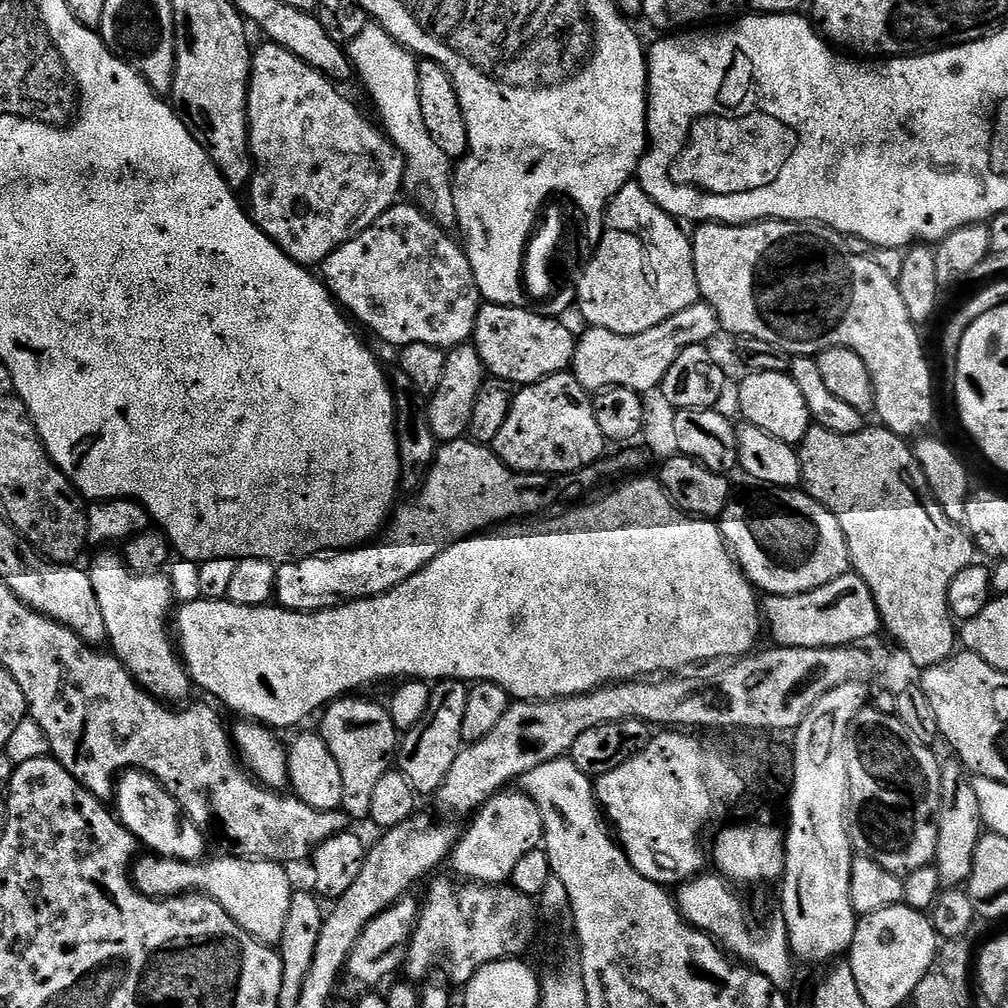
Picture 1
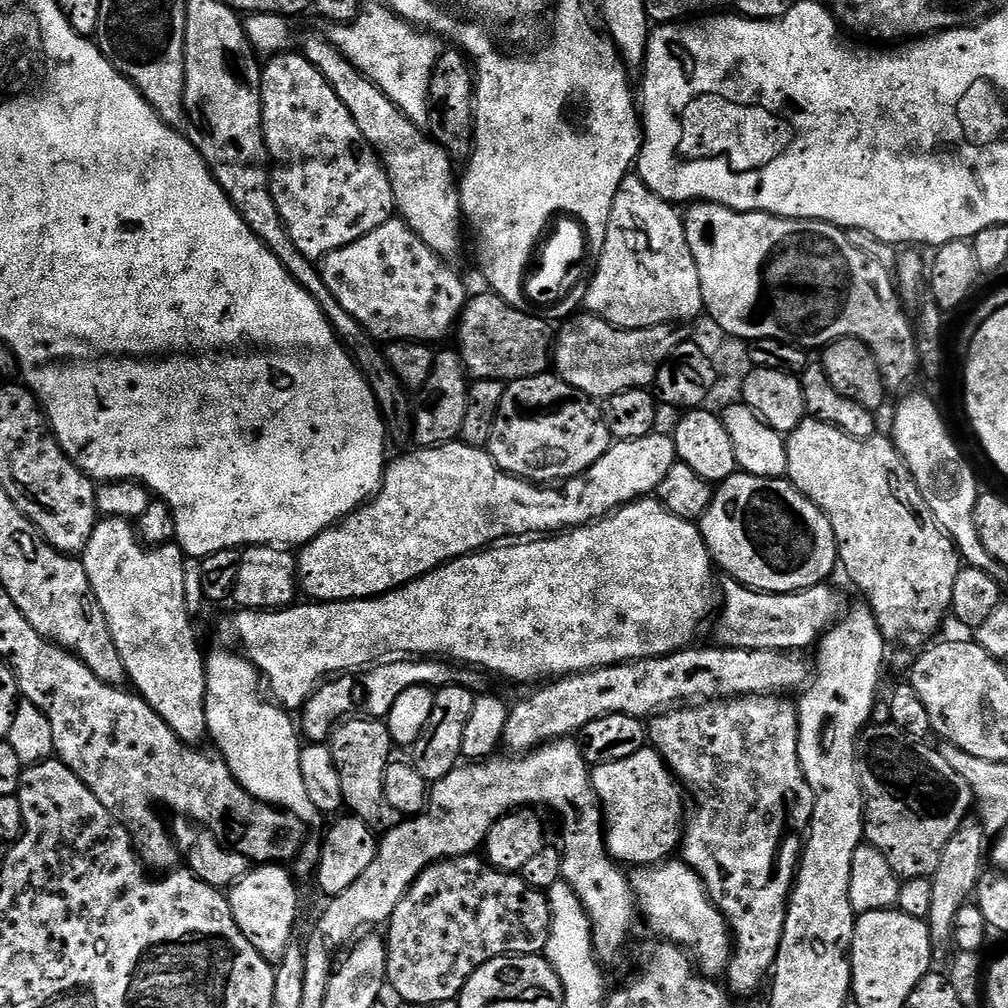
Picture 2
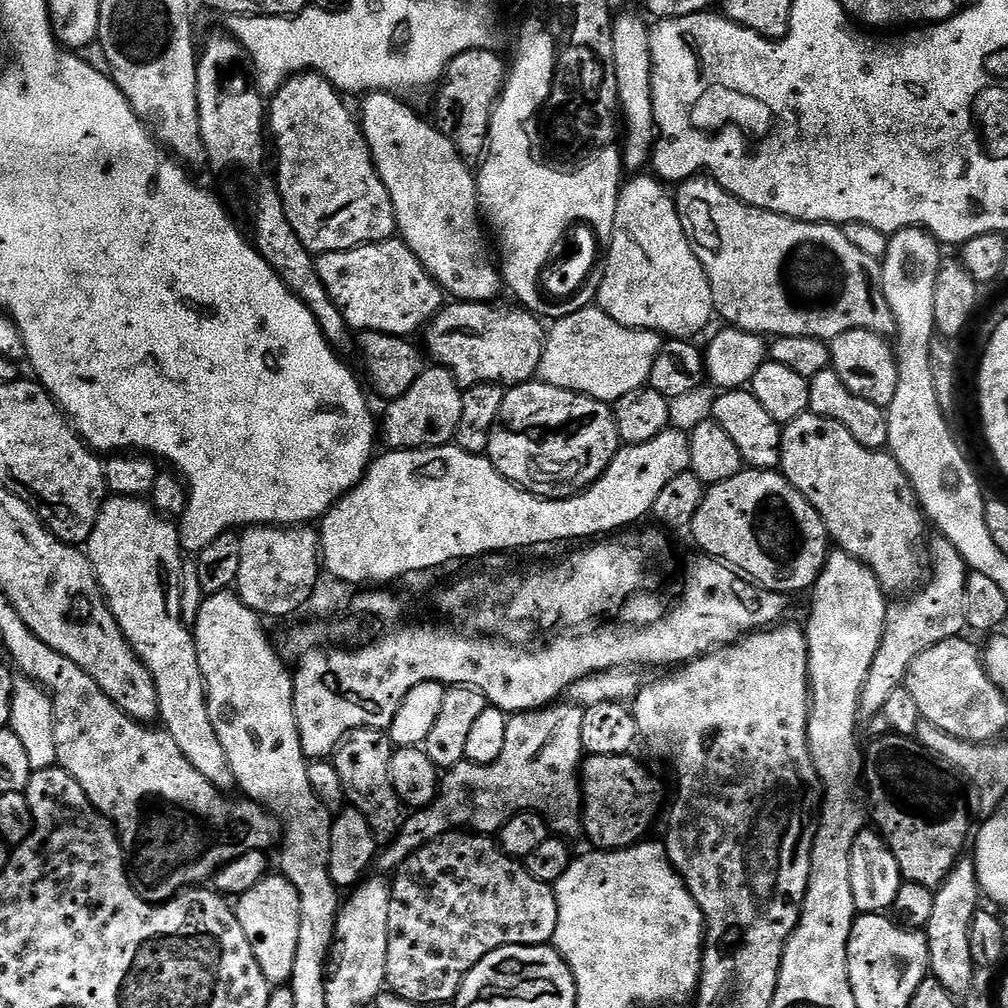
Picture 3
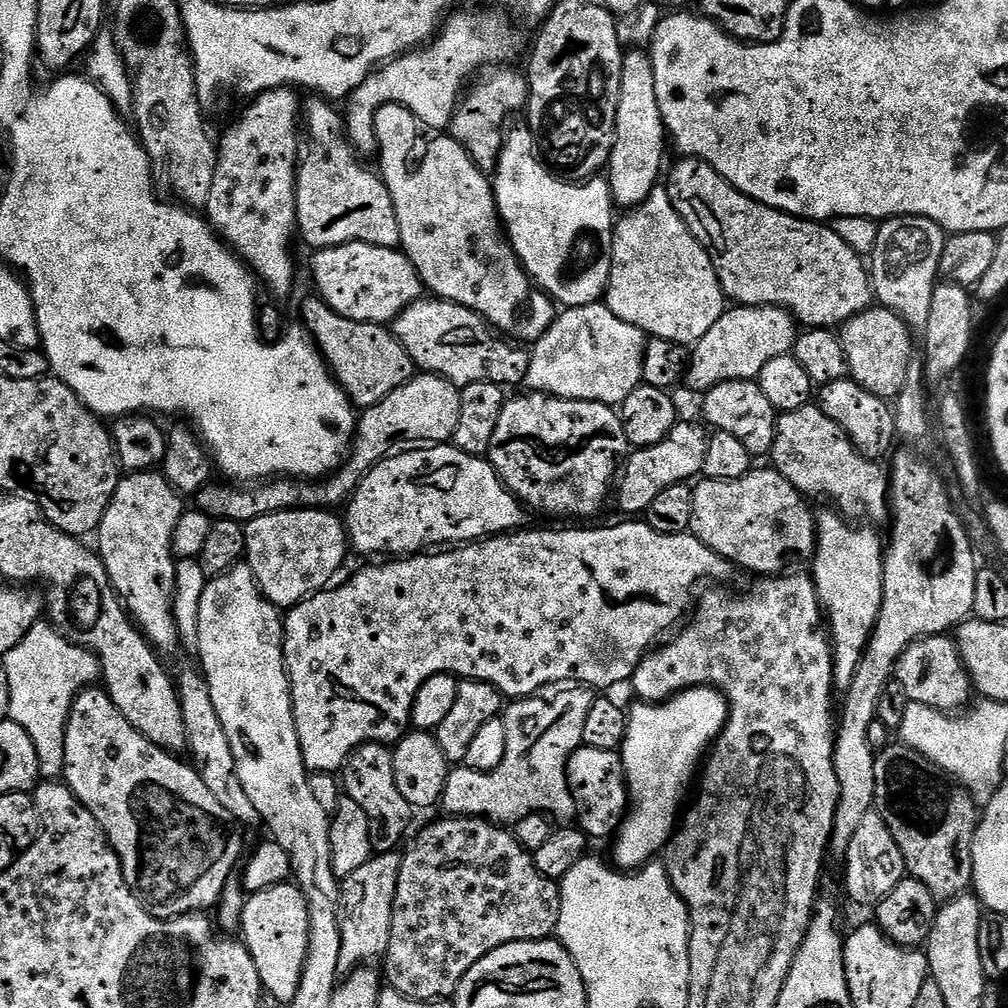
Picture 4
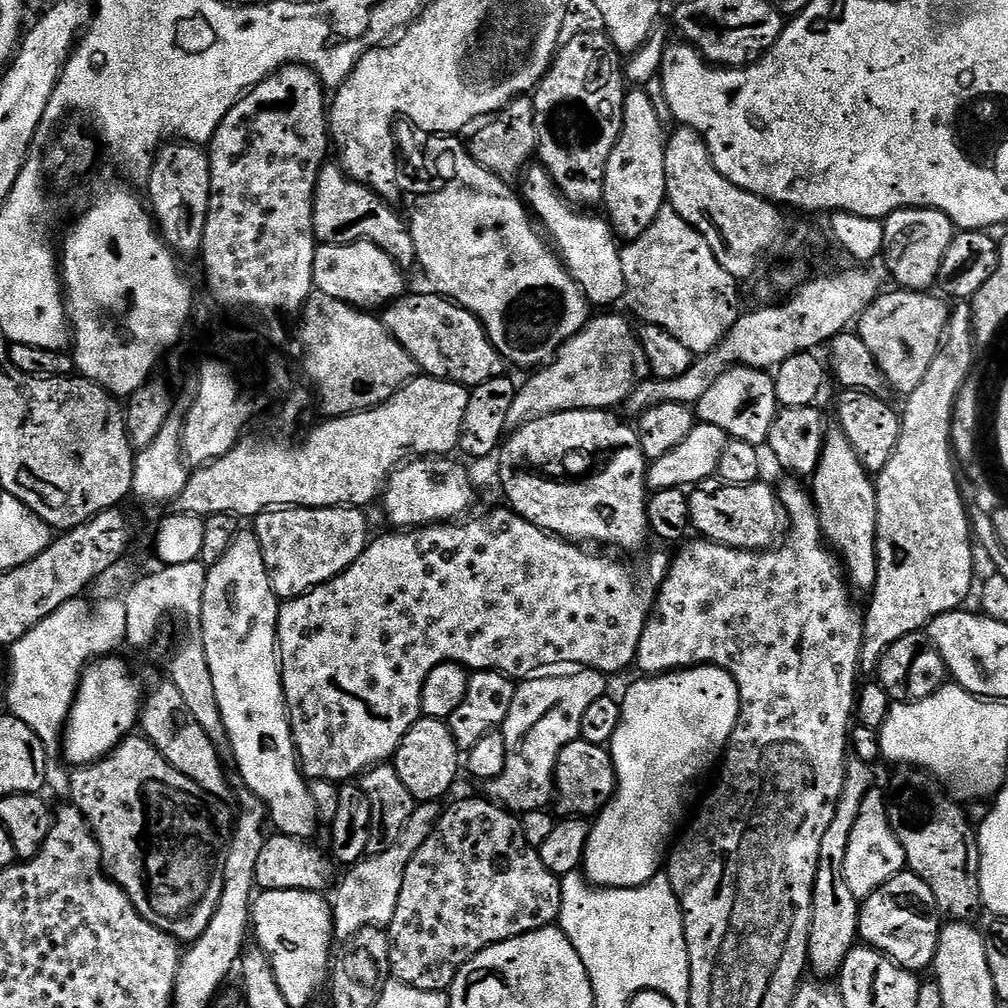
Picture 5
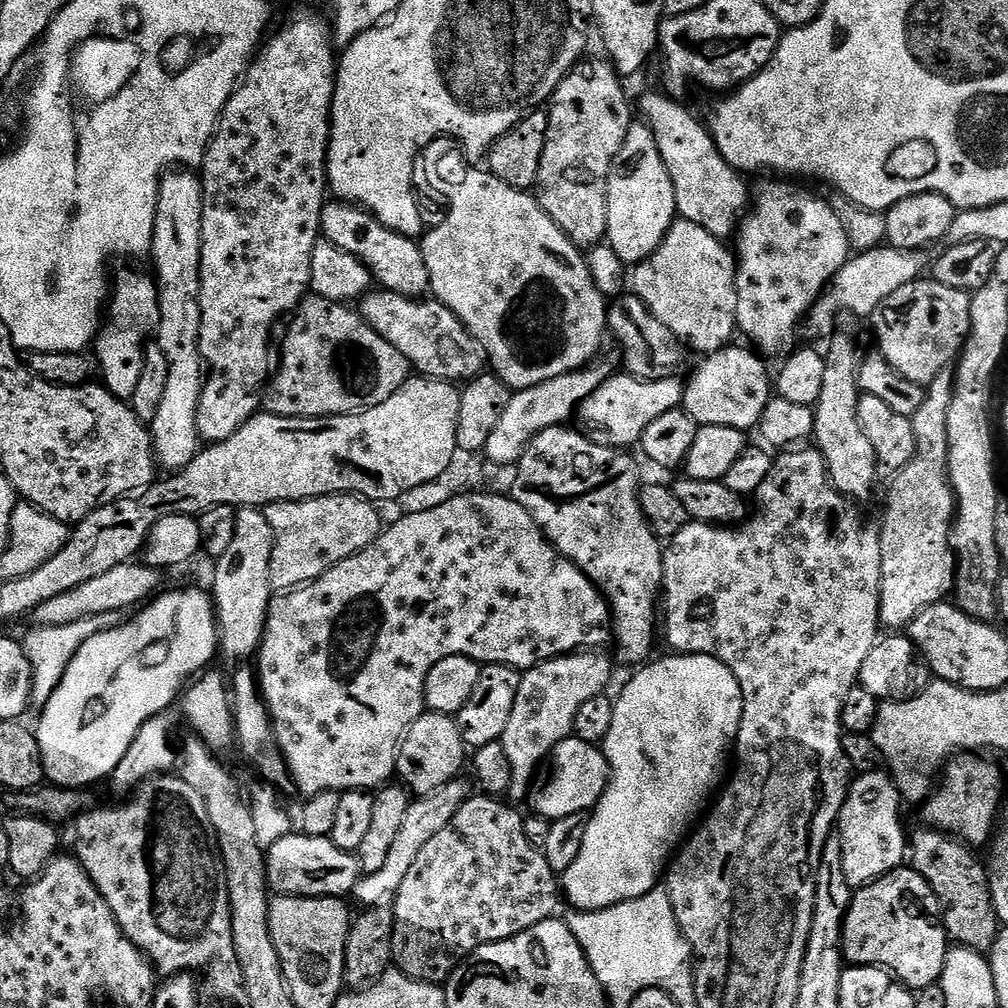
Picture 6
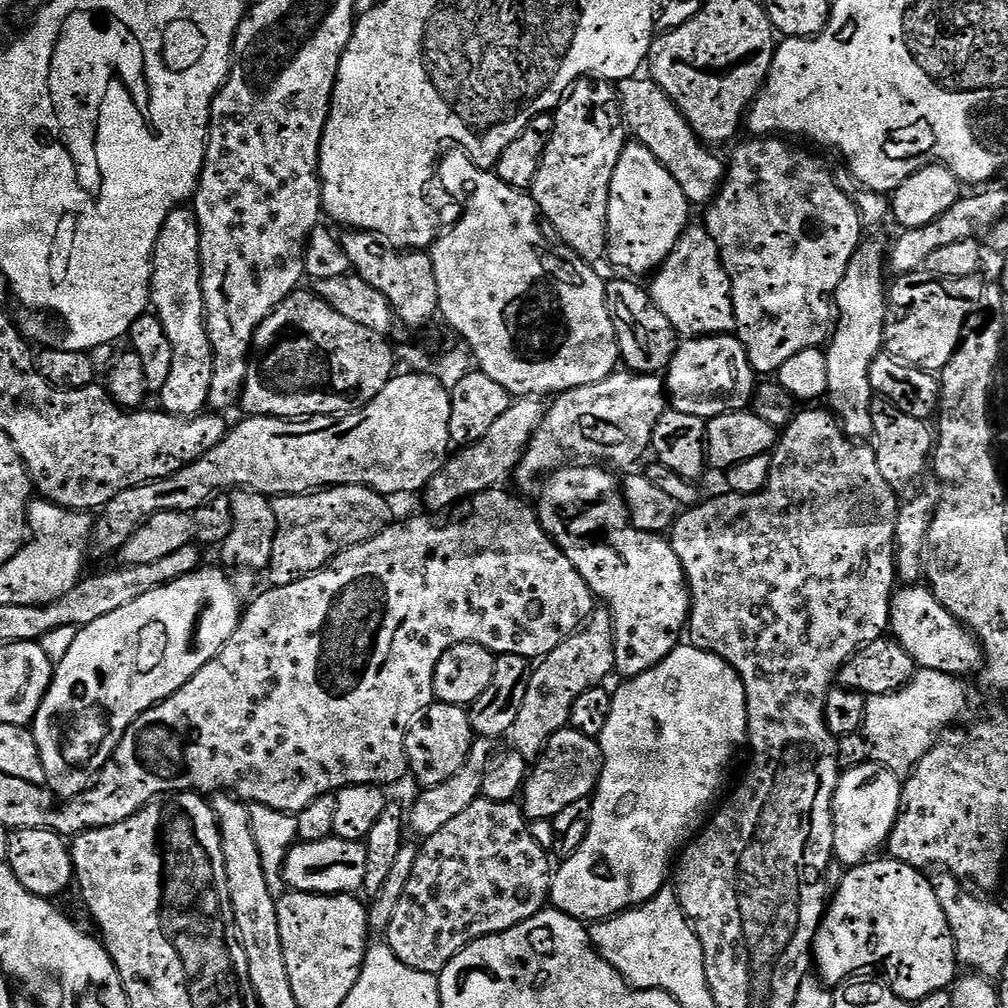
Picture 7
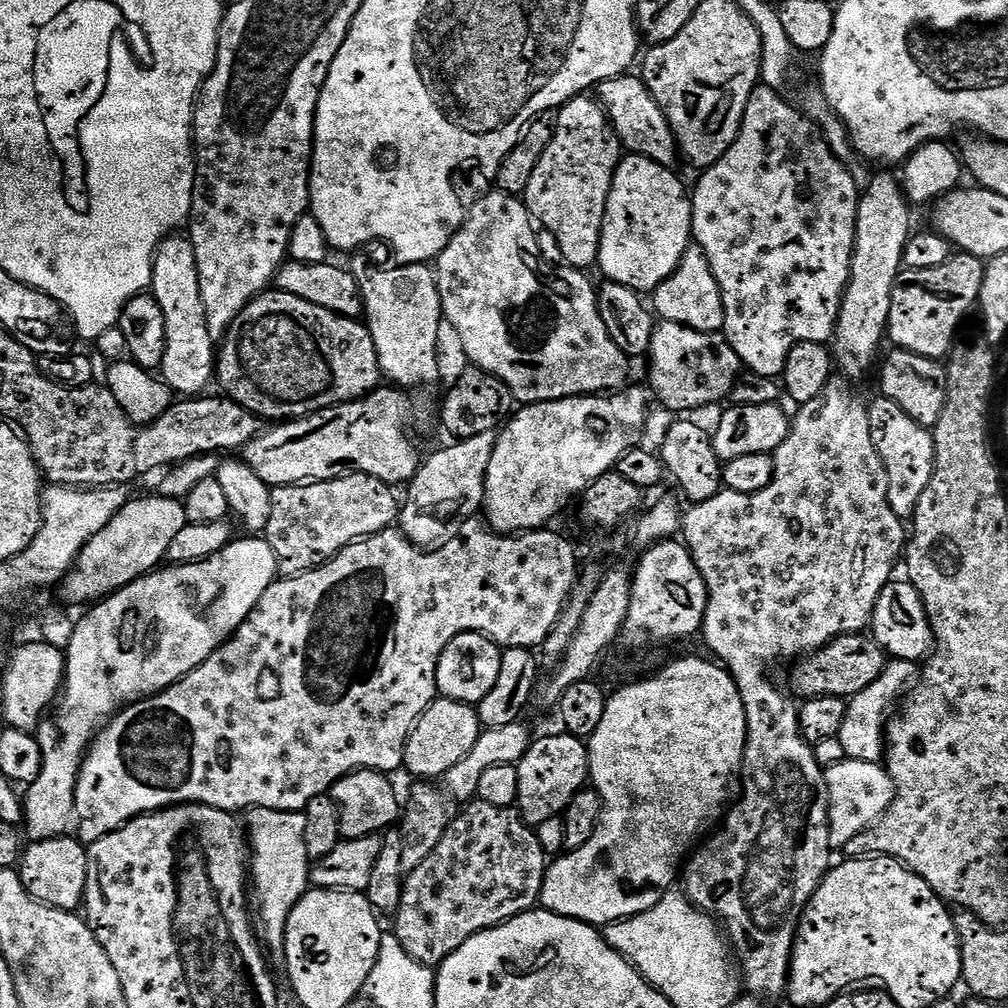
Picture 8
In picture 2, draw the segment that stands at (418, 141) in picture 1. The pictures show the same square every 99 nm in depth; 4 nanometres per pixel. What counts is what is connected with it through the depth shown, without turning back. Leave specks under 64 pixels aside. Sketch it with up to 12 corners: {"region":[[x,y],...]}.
{"region":[[383,3],[330,41],[410,122],[428,122],[433,33]]}

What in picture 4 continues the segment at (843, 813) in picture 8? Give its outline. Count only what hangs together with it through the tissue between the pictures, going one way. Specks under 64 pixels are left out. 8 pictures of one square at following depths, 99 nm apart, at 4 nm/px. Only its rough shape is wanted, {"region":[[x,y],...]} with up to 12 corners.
{"region":[[875,810],[850,838],[848,896],[879,906],[906,879]]}

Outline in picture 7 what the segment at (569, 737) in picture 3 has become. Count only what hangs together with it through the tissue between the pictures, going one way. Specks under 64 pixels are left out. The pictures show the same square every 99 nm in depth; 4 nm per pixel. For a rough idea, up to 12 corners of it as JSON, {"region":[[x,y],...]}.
{"region":[[612,616],[584,627],[531,669],[511,747],[539,756],[570,706],[615,667]]}

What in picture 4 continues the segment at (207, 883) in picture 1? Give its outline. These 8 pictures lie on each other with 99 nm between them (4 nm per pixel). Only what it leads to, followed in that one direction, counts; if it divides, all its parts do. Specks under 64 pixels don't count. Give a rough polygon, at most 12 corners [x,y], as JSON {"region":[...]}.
{"region":[[299,887],[244,901],[238,932],[261,989],[291,1005],[310,942]]}

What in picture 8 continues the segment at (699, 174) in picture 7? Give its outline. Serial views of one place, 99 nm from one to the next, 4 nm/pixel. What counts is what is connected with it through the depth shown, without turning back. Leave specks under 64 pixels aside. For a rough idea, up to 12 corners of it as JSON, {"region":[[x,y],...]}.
{"region":[[639,75],[598,85],[629,153],[672,168],[678,149],[662,106]]}

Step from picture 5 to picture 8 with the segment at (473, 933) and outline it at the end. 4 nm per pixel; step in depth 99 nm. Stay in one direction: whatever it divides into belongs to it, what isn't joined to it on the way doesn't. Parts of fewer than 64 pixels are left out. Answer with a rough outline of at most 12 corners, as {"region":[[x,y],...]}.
{"region":[[472,802],[407,873],[394,934],[427,968],[540,904],[519,811]]}

